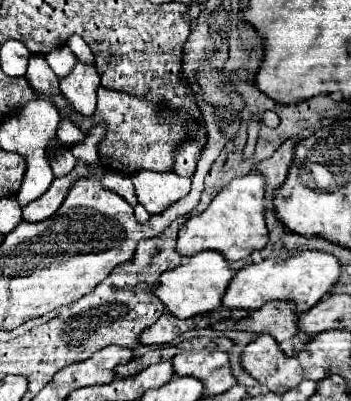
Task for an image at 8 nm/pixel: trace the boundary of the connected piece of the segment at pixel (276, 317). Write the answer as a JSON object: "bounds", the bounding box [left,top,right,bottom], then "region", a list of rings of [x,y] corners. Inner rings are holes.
{"bounds":[213,302,309,356],"region":[[[267,302],[263,308],[253,310],[243,320],[221,320],[213,324],[215,330],[249,330],[249,332],[267,332],[271,334],[285,354],[293,356],[299,348],[309,342],[309,336],[299,330],[295,302]]]}

